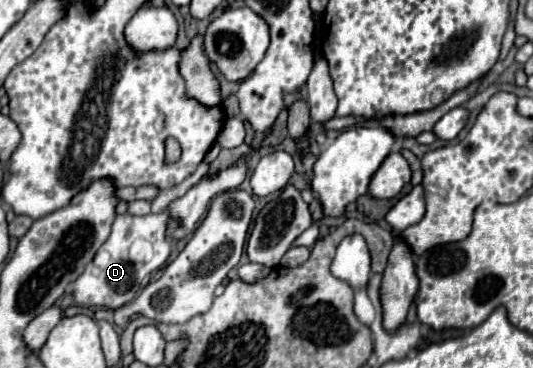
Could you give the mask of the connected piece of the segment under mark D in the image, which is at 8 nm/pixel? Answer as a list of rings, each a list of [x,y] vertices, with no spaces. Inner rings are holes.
[[[169,211],[149,213],[145,217],[135,217],[129,213],[117,215],[109,239],[101,245],[93,261],[71,285],[75,303],[81,307],[119,309],[125,303],[133,301],[141,289],[141,281],[153,271],[161,269],[173,251],[175,243],[167,239],[169,219]]]

